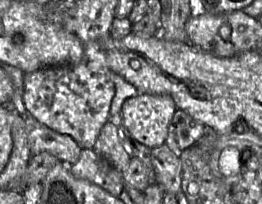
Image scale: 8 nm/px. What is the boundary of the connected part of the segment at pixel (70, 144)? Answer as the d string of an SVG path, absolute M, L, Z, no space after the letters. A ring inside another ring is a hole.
M28 113L24 116L24 122L32 156L48 152L68 166L79 159L83 149L71 136L47 127Z

